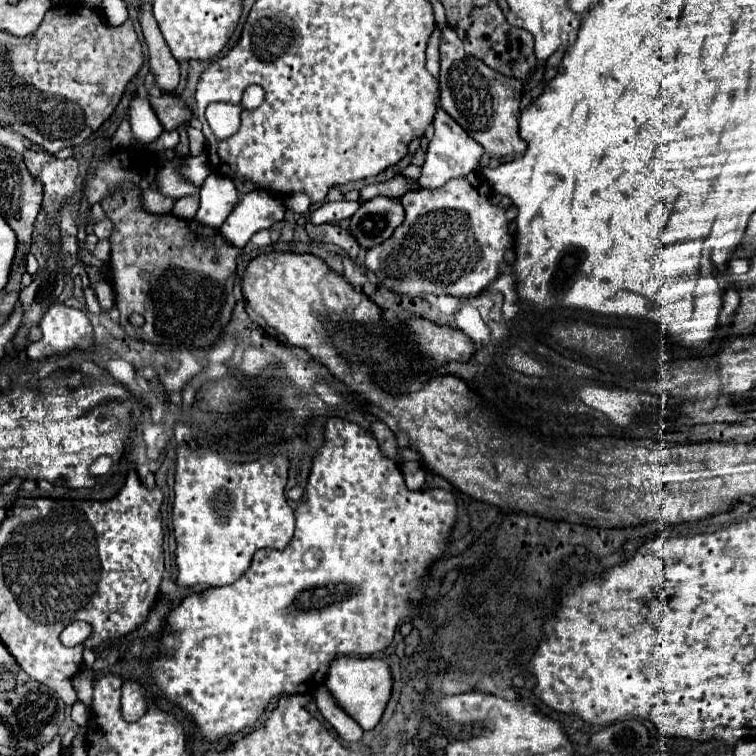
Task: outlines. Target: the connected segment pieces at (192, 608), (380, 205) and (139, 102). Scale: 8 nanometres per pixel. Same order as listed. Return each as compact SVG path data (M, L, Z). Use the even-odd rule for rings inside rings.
M331 417L327 421L327 425L325 425L325 439L323 439L323 445L317 449L317 453L313 457L311 473L309 473L309 479L307 479L305 493L307 493L305 501L295 509L295 519L297 519L295 537L293 537L293 541L283 551L271 551L271 549L257 551L255 557L253 557L251 567L233 585L211 587L211 589L201 591L201 593L191 593L177 607L173 607L167 613L167 617L165 617L165 629L171 633L171 641L179 641L179 645L173 647L167 653L157 655L151 661L149 679L143 679L143 681L129 679L129 681L123 683L123 689L121 689L121 715L123 715L125 721L137 721L141 715L147 713L147 709L149 709L149 705L153 701L149 693L155 689L155 691L159 691L161 697L165 695L165 699L169 703L175 703L181 711L185 711L193 719L193 723L197 725L197 729L199 729L199 733L201 733L201 737L205 741L217 741L221 737L239 733L239 731L247 729L247 727L255 725L255 721L263 715L267 703L273 697L279 697L283 693L289 693L289 695L293 695L293 693L305 693L305 689L311 691L313 685L317 683L315 673L319 669L321 669L321 677L319 677L319 685L321 685L321 681L327 675L327 667L329 667L329 663L335 657L341 657L341 655L367 657L367 655L373 655L377 651L383 651L393 641L393 633L395 633L397 623L401 619L406 618L407 615L413 615L417 601L423 597L421 591L419 591L419 587L417 587L417 579L447 549L447 535L449 535L449 531L451 531L451 527L455 523L455 517L457 517L457 507L455 507L453 495L449 491L443 491L443 489L409 491L405 487L405 481L403 481L403 475L399 471L397 461L385 457L379 451L379 445L377 445L375 437L371 433L367 433L365 429L361 429L357 423L351 423L351 421L339 419L339 417ZM319 543L323 543L325 559L321 561L321 565L317 569L305 569L303 563L301 563L303 553L309 547L317 547Z
M375 197L357 209L357 213L349 219L347 231L361 249L371 249L391 237L395 227L403 223L403 215L405 213L399 201Z
M133 99L131 101L129 123L131 123L131 131L133 131L139 147L147 147L163 133L159 119L155 117L149 101L145 101L145 99Z

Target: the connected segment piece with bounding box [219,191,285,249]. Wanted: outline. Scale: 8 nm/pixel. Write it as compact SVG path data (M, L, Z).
M251 191L241 197L237 207L229 213L219 233L237 249L243 249L247 241L261 229L269 229L275 221L285 217L283 205L265 191Z

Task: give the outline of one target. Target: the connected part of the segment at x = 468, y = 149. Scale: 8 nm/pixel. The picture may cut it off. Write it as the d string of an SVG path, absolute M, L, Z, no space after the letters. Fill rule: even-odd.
M443 109L437 111L435 119L433 119L433 127L435 127L435 133L429 141L429 149L427 149L427 159L425 159L425 165L423 165L423 173L421 177L417 179L421 187L441 187L445 185L449 179L453 177L467 177L469 173L475 173L479 171L479 159L483 157L483 149L481 145L477 145L477 141L473 141L465 129L461 129Z

